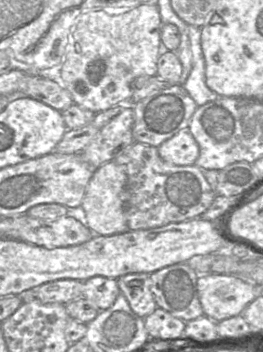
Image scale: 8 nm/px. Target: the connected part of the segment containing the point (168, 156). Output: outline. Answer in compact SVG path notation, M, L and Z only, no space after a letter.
M188 129L179 131L157 147L160 157L176 166L194 165L199 156L199 146Z

